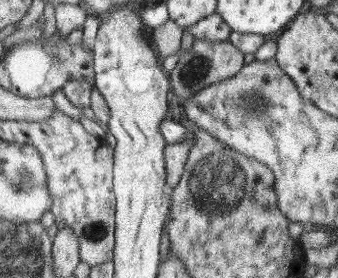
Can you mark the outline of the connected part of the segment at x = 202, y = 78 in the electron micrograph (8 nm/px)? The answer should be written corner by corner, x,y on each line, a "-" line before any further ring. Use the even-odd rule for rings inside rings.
195,39
192,47
184,50
180,55
178,63
170,73
174,93
179,96
181,103
184,103
186,98
190,98
200,89
231,78
242,70
244,54
230,41
213,42
212,40

